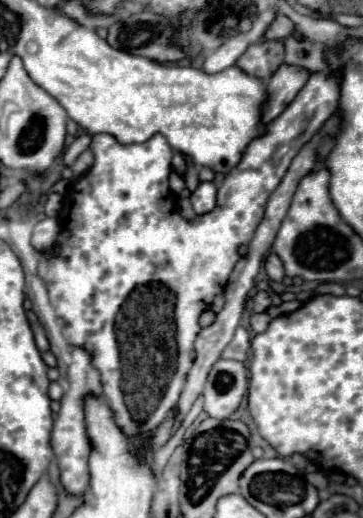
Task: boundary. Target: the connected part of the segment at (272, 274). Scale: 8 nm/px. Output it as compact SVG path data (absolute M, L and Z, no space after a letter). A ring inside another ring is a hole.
M271 253L267 259L265 259L265 269L267 269L267 275L269 275L269 279L273 279L273 281L283 281L283 277L285 277L285 273L283 273L283 263L279 261L279 257L275 255L275 253Z

